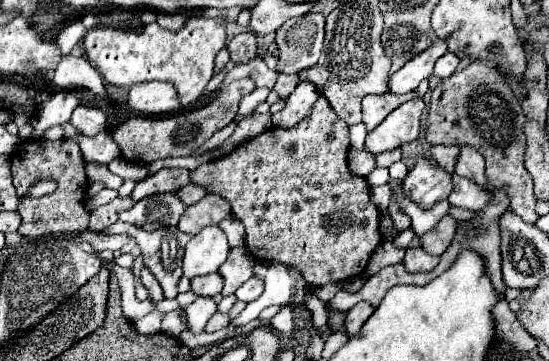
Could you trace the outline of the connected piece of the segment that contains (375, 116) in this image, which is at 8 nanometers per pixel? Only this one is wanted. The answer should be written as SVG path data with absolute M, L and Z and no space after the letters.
M386 93L386 95L366 95L366 99L362 99L362 115L364 115L364 125L368 131L372 131L376 125L380 125L388 113L392 113L396 107L400 107L402 103L414 99L416 95L412 93L404 93L404 95L394 95L394 93Z

